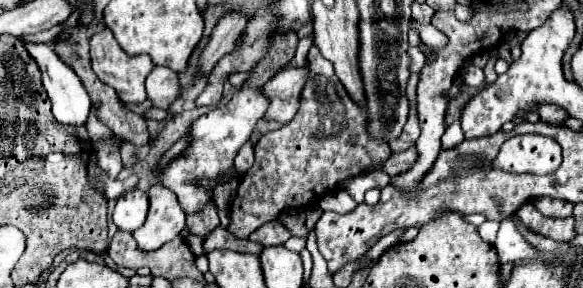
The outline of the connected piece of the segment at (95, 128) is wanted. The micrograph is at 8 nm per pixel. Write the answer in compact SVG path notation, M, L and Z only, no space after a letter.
M95 108L91 110L91 118L89 118L89 124L87 124L87 132L89 132L89 138L91 142L99 142L99 140L115 140L115 134L105 126L101 124L97 118L95 118Z

